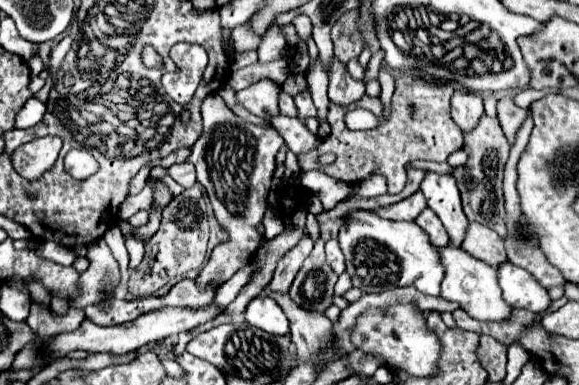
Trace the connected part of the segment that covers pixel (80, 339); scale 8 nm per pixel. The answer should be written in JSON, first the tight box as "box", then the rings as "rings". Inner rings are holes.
{"box":[43,305,223,355],"rings":[[[207,305],[207,307],[199,309],[199,311],[193,311],[193,309],[159,309],[155,313],[145,313],[143,317],[137,317],[131,323],[121,323],[121,325],[113,325],[113,327],[101,327],[101,325],[95,325],[93,321],[85,319],[73,333],[65,333],[65,335],[59,335],[59,337],[47,341],[43,345],[43,349],[49,351],[49,353],[57,353],[57,355],[67,355],[73,349],[85,349],[89,353],[105,351],[105,353],[125,355],[129,351],[139,349],[145,343],[167,339],[167,337],[177,337],[177,333],[189,331],[189,329],[193,329],[193,327],[197,327],[197,325],[213,319],[221,311],[223,309],[217,309],[213,305]]]}

